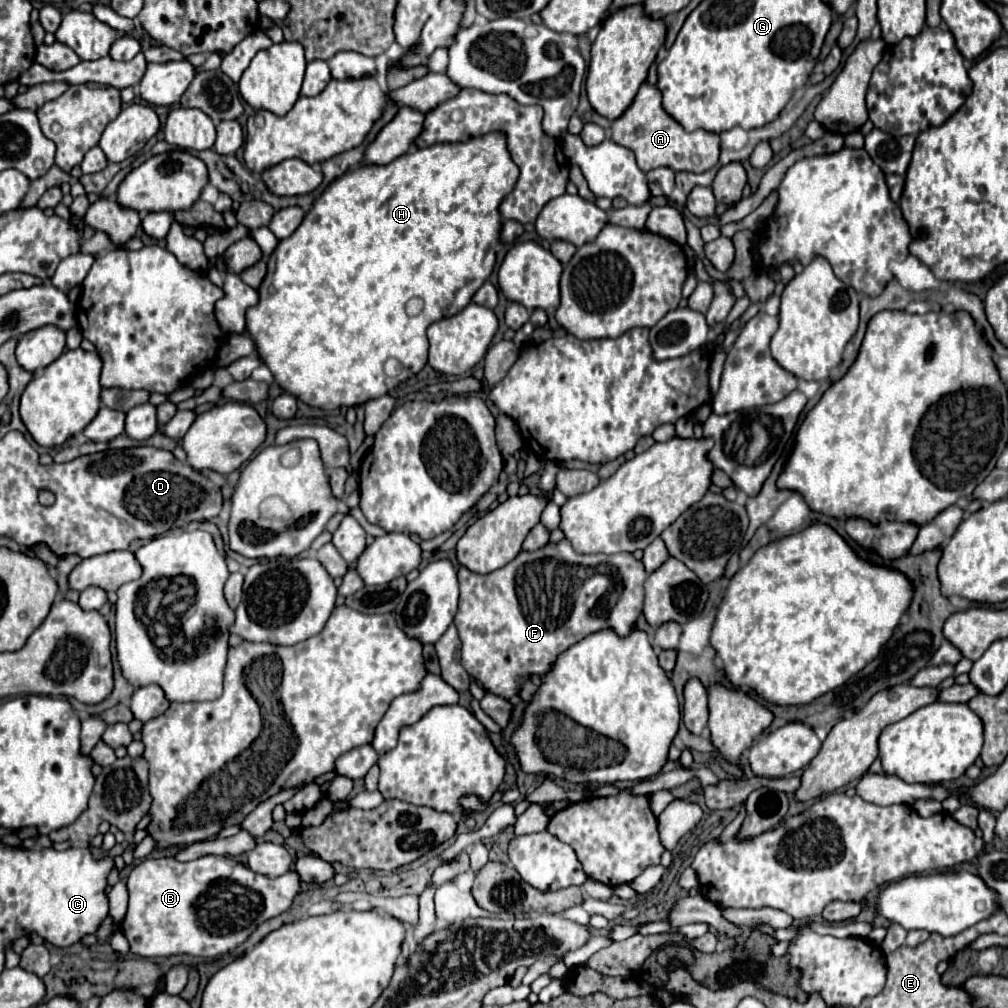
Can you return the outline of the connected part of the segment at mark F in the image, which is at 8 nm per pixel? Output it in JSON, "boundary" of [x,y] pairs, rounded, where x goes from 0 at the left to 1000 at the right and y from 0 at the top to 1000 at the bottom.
{"boundary":[[[562,535],[554,541],[544,539],[534,547],[516,547],[504,561],[482,570],[468,568],[460,561],[454,561],[456,602],[450,620],[458,636],[458,662],[466,672],[476,676],[482,686],[500,693],[510,691],[514,682],[524,676],[524,670],[544,666],[558,646],[581,630],[607,622],[615,632],[623,632],[637,608],[641,572],[637,557],[629,555],[627,549],[575,551]]]}

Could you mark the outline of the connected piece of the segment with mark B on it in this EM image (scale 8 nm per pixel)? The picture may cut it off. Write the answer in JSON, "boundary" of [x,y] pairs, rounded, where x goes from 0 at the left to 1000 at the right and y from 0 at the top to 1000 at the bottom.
{"boundary":[[[204,848],[185,856],[171,850],[143,852],[131,862],[125,878],[129,894],[119,924],[127,932],[129,943],[139,949],[169,949],[183,945],[200,951],[214,951],[216,947],[224,947],[240,938],[258,916],[282,906],[290,898],[290,892],[298,886],[296,866],[286,864],[278,870],[266,872],[222,848]]]}

